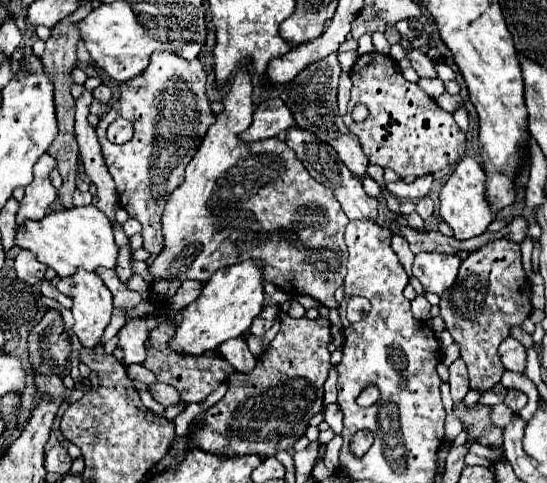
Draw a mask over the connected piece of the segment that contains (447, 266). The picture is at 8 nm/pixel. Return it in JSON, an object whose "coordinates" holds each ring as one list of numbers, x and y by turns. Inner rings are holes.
{"coordinates":[[416,254,414,276,422,282,426,292,442,294,450,288,458,276,460,258,448,254]]}

